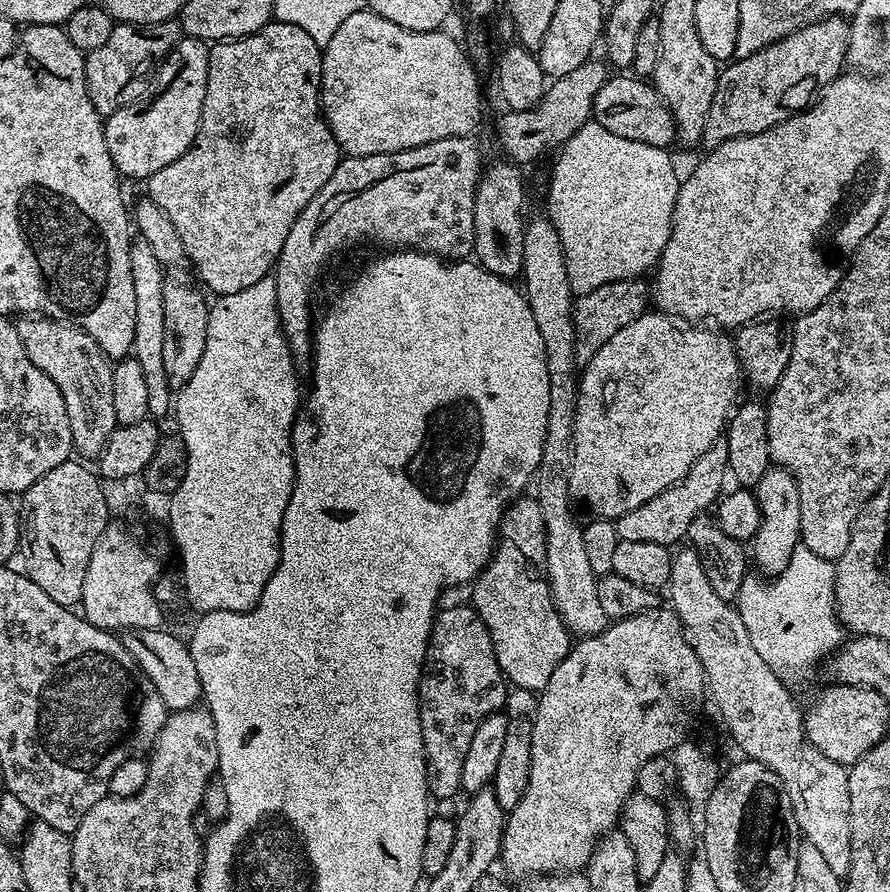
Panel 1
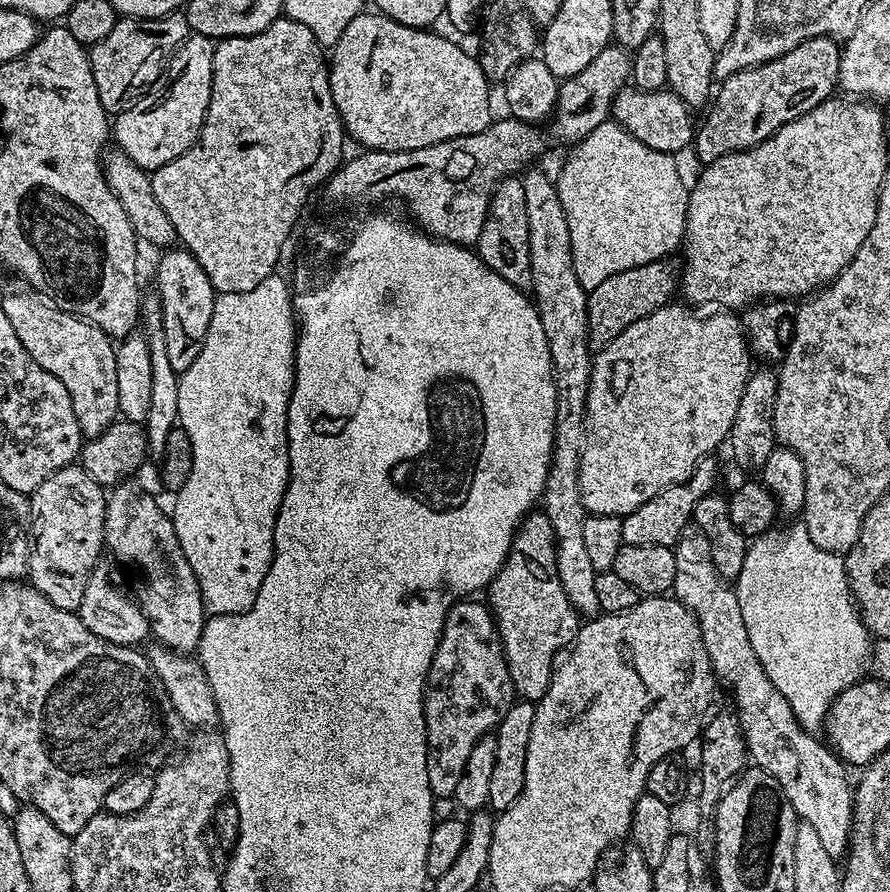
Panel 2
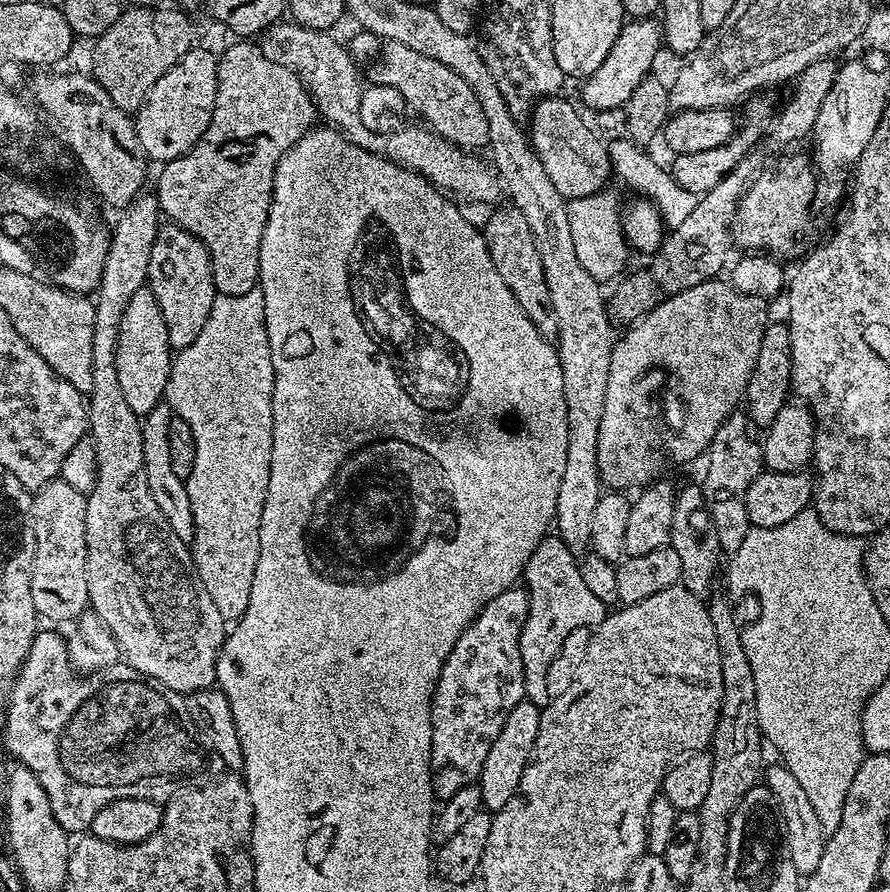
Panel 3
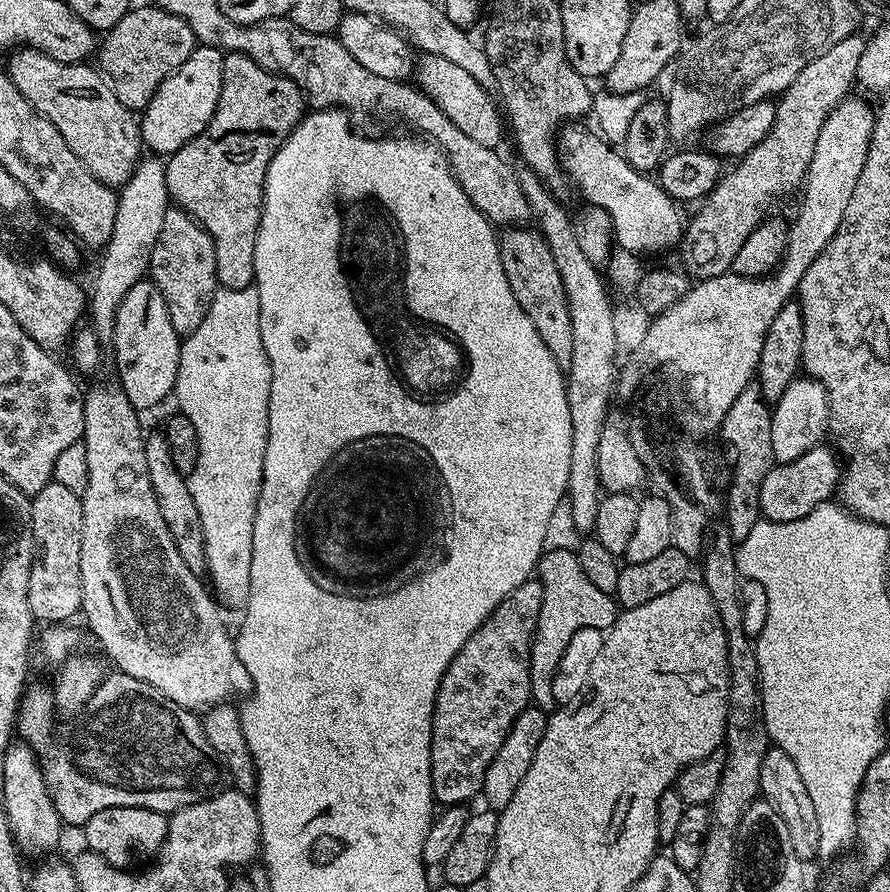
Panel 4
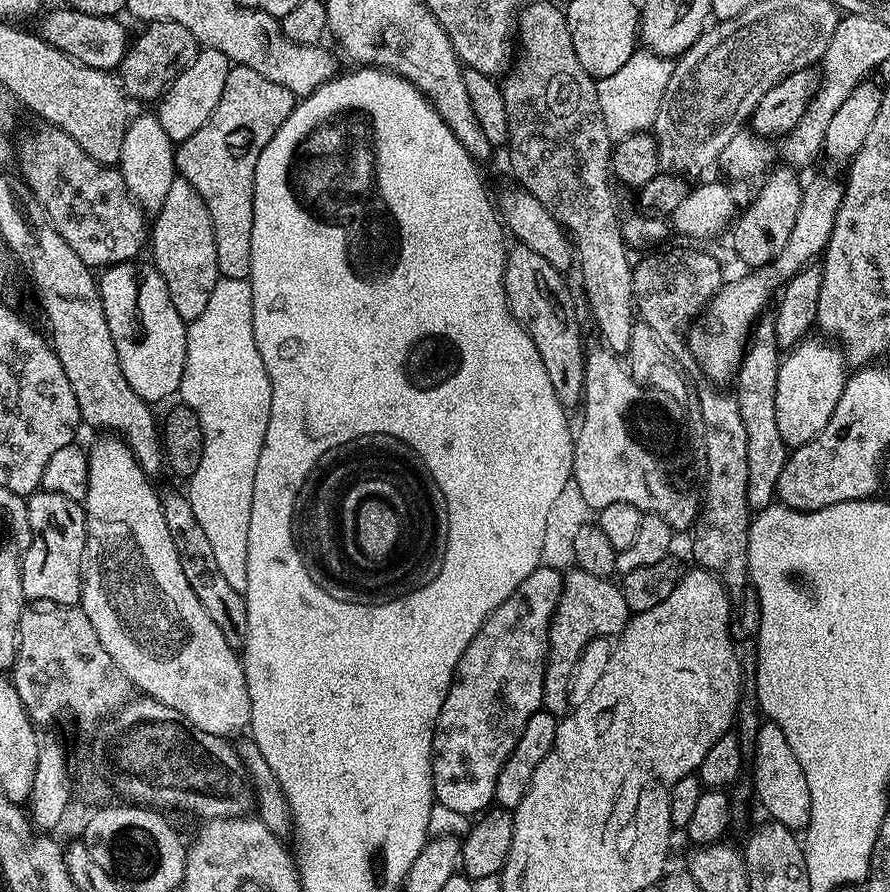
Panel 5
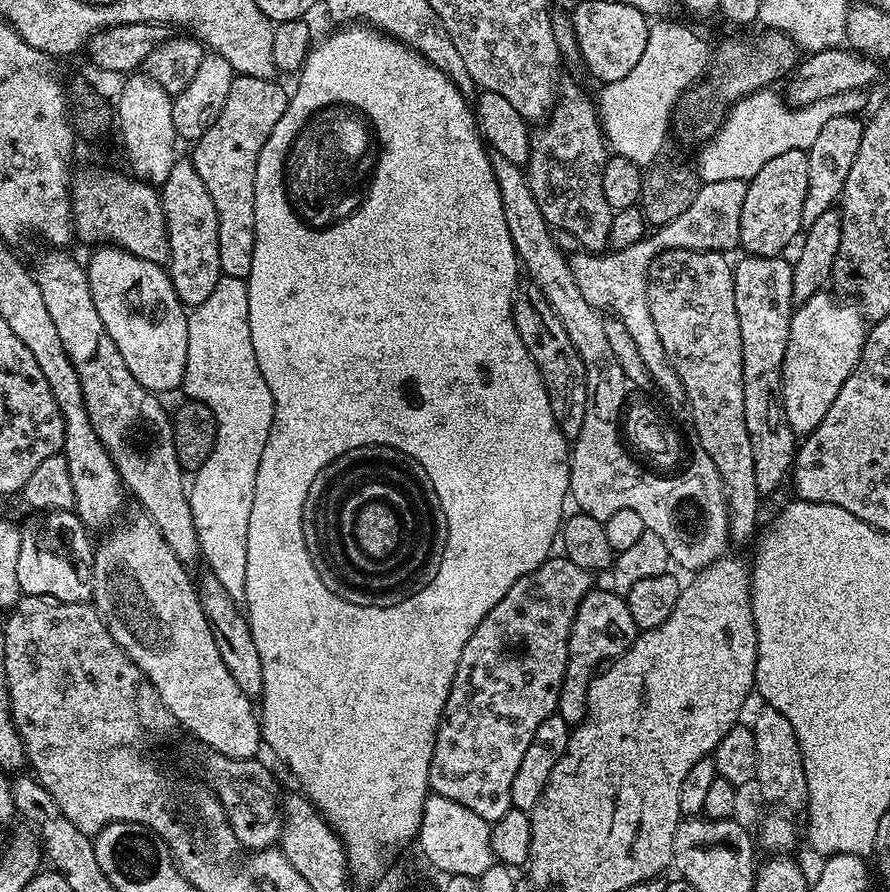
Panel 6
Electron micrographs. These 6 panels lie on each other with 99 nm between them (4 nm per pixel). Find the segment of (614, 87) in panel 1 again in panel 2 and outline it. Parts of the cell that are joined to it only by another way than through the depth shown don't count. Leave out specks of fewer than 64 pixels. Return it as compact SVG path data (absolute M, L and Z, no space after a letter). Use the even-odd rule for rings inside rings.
M625 86L624 89L616 95L616 101L612 103L610 116L617 124L622 125L630 135L638 138L638 142L650 146L650 150L658 150L659 152L667 152L669 154L680 154L680 151L682 151L687 144L689 147L696 139L698 124L697 121L692 121L692 112L693 109L690 105L671 90L639 92L636 88Z

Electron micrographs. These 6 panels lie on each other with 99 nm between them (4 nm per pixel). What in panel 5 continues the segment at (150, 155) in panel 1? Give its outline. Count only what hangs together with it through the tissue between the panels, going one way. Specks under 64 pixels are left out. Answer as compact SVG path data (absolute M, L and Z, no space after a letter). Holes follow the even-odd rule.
M201 47L190 66L186 66L186 70L182 70L182 74L178 74L178 78L164 91L158 101L160 109L155 109L154 115L171 140L179 142L202 130L206 118L214 114L214 106L218 106L218 98L222 98L229 67L230 61L222 50Z

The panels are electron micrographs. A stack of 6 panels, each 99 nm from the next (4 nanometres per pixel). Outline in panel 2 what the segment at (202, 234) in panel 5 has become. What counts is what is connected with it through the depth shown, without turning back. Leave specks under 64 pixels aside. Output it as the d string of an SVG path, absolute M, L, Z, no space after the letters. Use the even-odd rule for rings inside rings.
M183 246L169 247L161 255L154 283L160 295L158 311L164 327L166 354L170 358L170 366L179 374L186 371L190 362L194 362L198 356L198 350L202 350L206 330L210 330L210 314L214 314L218 293L212 287L210 278L206 278L206 270L198 266L198 262Z

